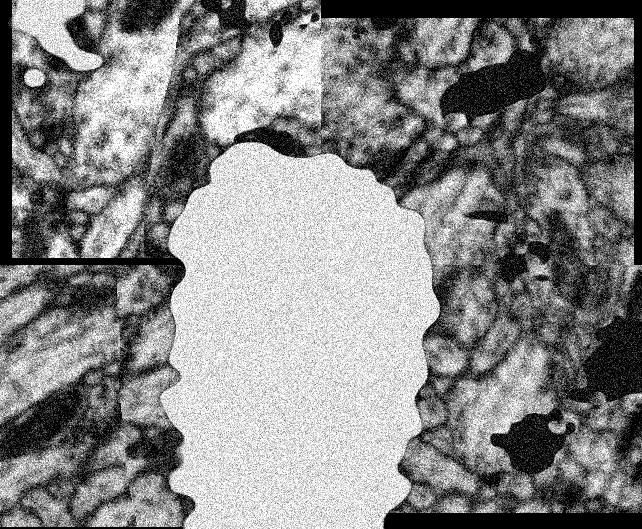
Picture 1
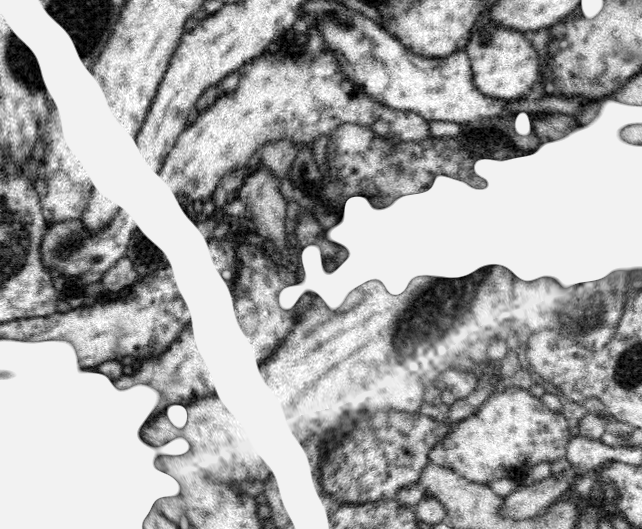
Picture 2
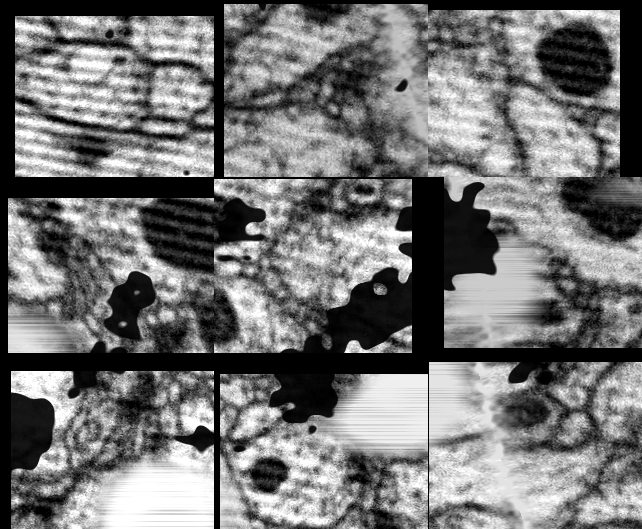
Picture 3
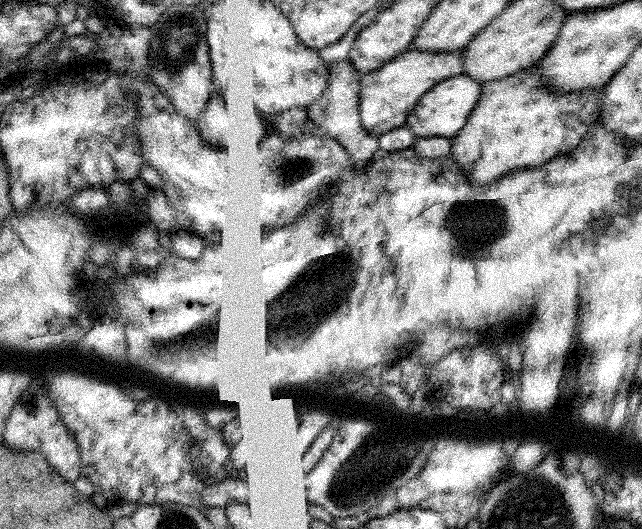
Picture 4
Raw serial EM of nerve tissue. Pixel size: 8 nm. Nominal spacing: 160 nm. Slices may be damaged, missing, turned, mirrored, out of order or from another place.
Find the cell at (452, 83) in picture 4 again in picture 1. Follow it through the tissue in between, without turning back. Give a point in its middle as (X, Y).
(494, 56)

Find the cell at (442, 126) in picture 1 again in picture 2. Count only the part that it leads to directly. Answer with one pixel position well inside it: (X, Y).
(442, 90)

